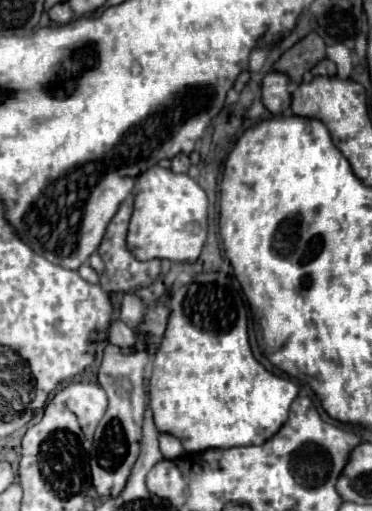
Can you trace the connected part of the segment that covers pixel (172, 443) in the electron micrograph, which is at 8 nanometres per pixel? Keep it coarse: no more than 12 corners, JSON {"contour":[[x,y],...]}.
{"contour":[[160,435],[160,451],[166,459],[184,453],[178,439]]}

